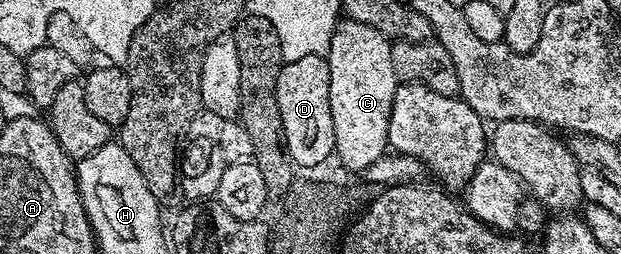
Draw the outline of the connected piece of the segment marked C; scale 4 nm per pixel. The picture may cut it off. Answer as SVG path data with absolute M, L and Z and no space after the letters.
M344 18L337 23L330 38L326 55L330 68L330 118L334 118L335 159L341 160L352 172L363 173L378 158L389 151L388 127L394 94L398 87L394 62L390 62L393 41L384 36L374 26Z

